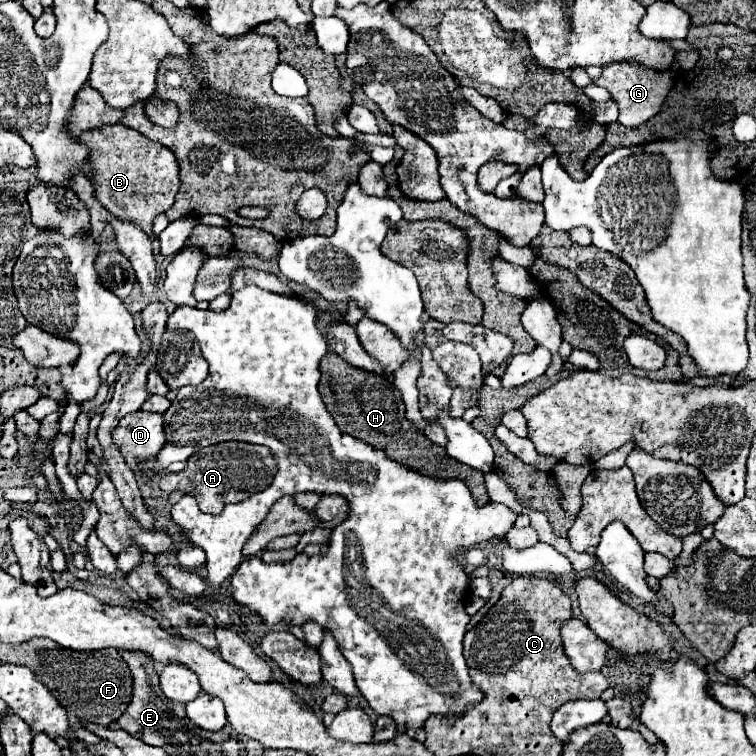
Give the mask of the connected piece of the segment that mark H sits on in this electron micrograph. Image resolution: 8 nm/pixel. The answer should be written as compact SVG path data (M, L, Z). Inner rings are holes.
M327 352L321 358L319 368L321 368L321 380L319 380L321 398L327 406L327 410L333 414L333 420L337 422L337 426L343 432L347 432L359 440L365 440L367 444L373 444L375 448L383 448L391 460L401 462L409 468L415 468L423 474L427 472L429 476L461 478L471 488L479 506L489 502L483 472L447 456L445 448L433 444L427 436L423 436L417 430L417 426L413 422L407 420L405 404L403 404L401 392L391 382L393 378L377 376L375 372L365 372L361 368L357 370L349 362L341 360L341 356L337 356L335 352Z

